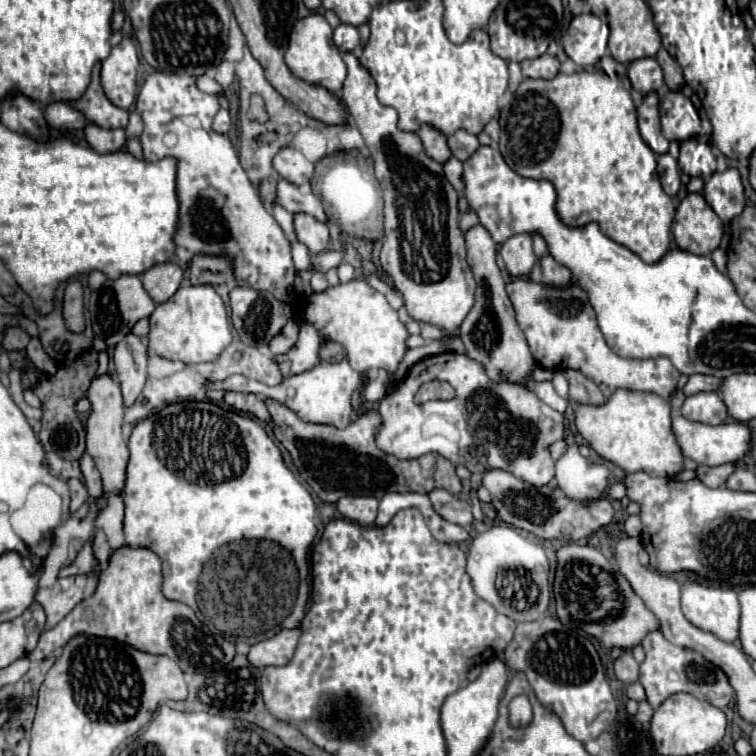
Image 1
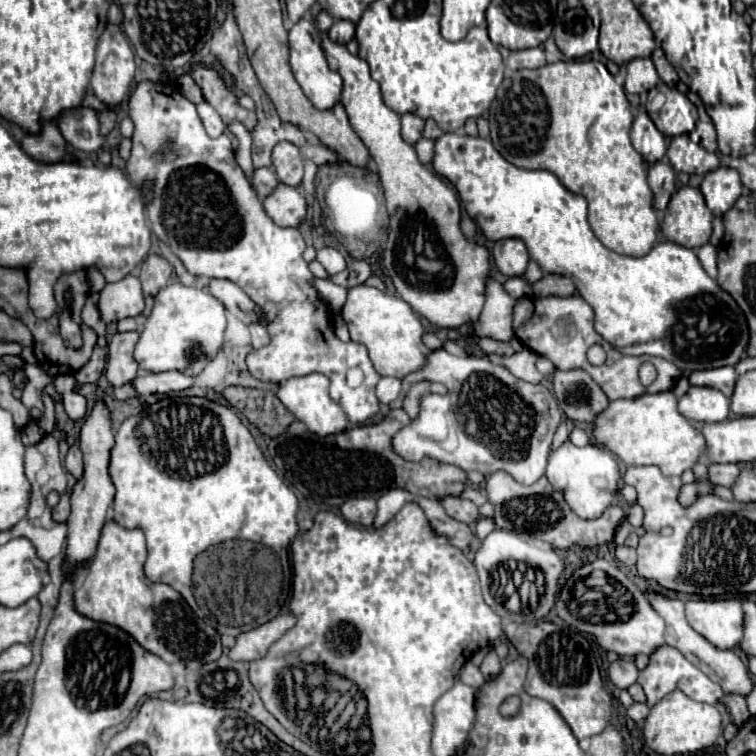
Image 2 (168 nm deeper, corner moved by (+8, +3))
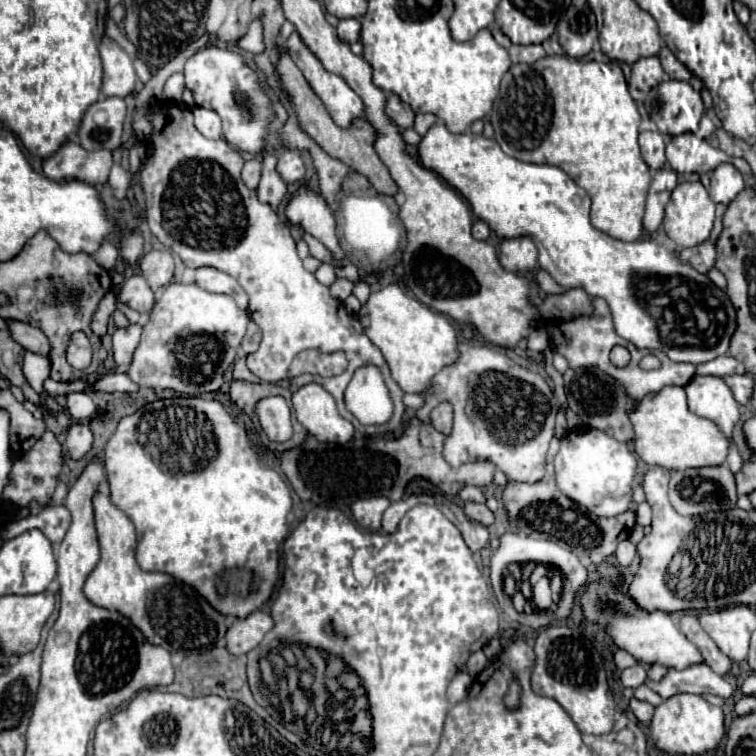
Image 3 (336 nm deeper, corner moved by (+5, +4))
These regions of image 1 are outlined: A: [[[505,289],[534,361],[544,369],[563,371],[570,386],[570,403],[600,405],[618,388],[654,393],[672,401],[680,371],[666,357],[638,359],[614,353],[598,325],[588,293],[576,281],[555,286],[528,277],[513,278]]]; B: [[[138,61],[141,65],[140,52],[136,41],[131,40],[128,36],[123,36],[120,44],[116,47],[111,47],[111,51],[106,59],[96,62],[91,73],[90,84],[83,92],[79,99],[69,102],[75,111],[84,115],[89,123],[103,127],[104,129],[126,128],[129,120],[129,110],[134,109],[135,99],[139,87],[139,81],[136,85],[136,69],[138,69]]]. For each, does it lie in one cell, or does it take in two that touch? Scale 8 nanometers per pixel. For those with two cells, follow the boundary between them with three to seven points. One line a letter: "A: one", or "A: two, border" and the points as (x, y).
A: two, border (563, 371), (566, 368), (579, 370), (597, 385), (605, 397)
B: two, border (100, 61), (99, 77), (103, 93), (116, 106), (128, 110)

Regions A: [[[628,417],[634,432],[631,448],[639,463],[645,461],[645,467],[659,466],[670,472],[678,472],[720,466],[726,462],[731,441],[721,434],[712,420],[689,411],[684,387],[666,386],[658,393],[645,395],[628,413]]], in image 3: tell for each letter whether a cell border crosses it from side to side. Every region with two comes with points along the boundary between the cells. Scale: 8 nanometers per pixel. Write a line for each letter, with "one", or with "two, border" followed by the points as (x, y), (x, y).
A: one

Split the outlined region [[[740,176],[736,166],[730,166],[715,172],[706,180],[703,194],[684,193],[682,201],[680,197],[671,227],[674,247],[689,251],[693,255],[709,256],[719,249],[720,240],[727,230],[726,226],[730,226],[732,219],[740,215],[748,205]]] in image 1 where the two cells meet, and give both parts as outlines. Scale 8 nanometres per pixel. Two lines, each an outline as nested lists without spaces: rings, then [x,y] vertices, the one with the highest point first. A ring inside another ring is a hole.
[[[730,166],[715,172],[704,185],[704,200],[726,226],[748,205],[740,176],[736,166]]]
[[[684,193],[684,199],[681,201],[681,197],[678,201],[676,213],[674,216],[673,224],[671,227],[672,243],[674,247],[682,249],[683,251],[689,251],[693,255],[709,255],[711,256],[716,249],[719,249],[723,233],[727,230],[726,225],[722,224],[722,221],[714,213],[714,210],[706,200],[704,200],[703,194],[700,193]]]

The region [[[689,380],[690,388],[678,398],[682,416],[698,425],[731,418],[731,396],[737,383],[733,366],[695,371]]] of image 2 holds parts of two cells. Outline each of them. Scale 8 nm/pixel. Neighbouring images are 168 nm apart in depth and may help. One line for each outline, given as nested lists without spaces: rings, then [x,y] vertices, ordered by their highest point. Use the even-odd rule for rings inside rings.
[[[722,366],[721,368],[692,372],[689,380],[692,386],[716,388],[726,397],[731,398],[737,383],[737,374],[733,366]]]
[[[691,385],[687,392],[678,398],[678,410],[682,416],[698,425],[722,423],[732,416],[731,398],[726,397],[716,388]]]

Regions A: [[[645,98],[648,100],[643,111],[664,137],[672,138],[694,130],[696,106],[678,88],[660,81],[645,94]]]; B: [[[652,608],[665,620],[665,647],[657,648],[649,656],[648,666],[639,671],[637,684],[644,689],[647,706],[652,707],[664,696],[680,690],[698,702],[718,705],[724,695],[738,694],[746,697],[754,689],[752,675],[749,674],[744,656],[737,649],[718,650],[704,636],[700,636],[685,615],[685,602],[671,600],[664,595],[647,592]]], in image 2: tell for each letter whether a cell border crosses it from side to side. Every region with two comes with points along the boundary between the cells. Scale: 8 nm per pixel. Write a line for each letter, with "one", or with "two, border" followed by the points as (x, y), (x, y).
A: one
B: two, border (666, 645), (676, 647), (715, 681), (725, 694)

